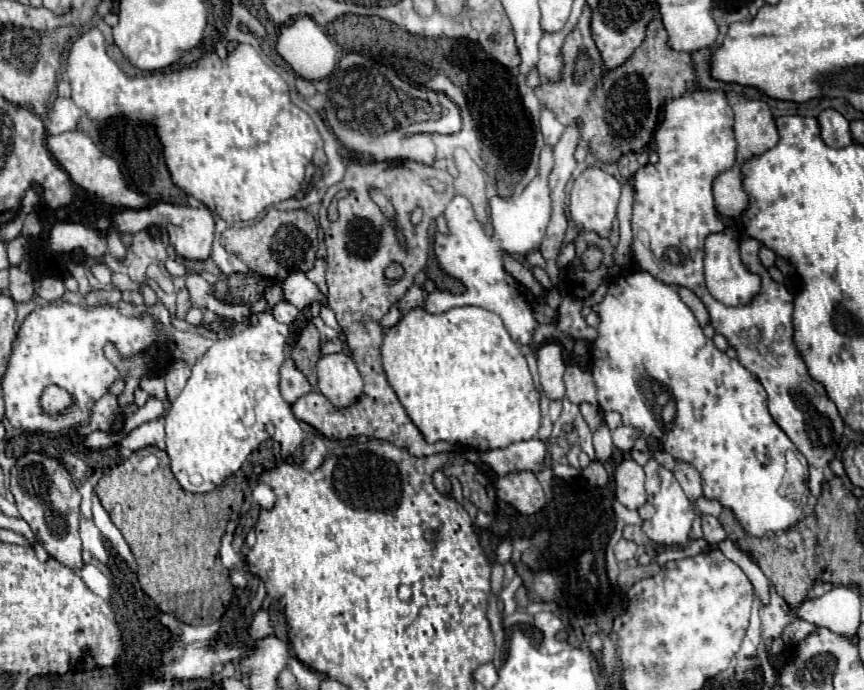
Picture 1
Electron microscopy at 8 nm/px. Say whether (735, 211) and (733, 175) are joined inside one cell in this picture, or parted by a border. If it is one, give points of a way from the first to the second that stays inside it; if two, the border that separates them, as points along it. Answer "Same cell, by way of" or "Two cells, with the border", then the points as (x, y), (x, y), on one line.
Same cell, by way of (736, 193)

